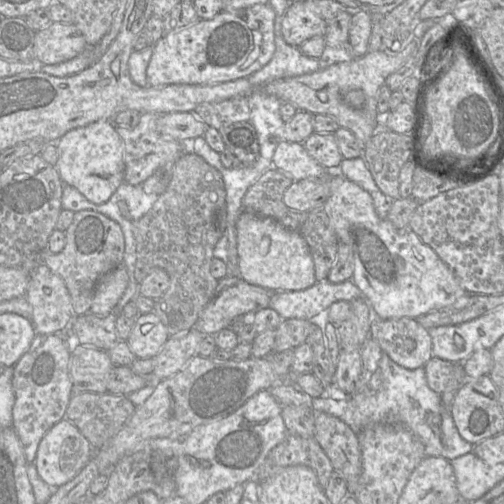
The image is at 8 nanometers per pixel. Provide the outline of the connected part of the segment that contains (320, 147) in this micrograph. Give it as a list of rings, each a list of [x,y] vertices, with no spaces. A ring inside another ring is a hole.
[[[313,132],[303,142],[308,154],[329,172],[338,172],[343,159],[333,133]]]

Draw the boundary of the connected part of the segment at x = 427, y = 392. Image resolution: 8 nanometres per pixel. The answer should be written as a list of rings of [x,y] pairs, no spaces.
[[[382,353],[378,365],[383,376],[379,390],[364,390],[349,396],[324,393],[321,397],[312,399],[311,408],[339,418],[356,435],[375,426],[400,424],[408,428],[423,443],[426,457],[439,456],[451,461],[473,452],[474,445],[461,437],[451,411],[441,402],[440,394],[428,386],[424,366],[406,369],[395,363],[386,353]]]

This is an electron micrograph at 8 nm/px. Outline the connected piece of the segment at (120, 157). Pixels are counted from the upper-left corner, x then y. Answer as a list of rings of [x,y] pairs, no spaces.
[[[100,120],[74,128],[56,142],[56,147],[56,168],[62,182],[79,190],[88,201],[94,204],[106,203],[124,182],[124,142],[110,120]]]

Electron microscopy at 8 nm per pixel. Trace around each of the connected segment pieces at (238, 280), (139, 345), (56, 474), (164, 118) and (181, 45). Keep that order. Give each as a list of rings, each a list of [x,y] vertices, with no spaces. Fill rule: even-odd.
[[[242,277],[220,279],[214,298],[202,311],[194,328],[204,335],[215,336],[238,316],[253,315],[269,308],[271,292],[251,285]]]
[[[149,313],[138,317],[126,342],[136,358],[148,359],[158,354],[169,337],[158,316]]]
[[[66,418],[56,423],[41,439],[35,465],[39,477],[57,489],[74,479],[93,457],[95,450],[78,428]]]
[[[174,112],[158,116],[157,129],[177,141],[186,141],[203,136],[207,125],[193,112]]]
[[[269,3],[255,4],[236,11],[220,11],[212,19],[199,19],[164,35],[153,45],[146,70],[148,85],[209,85],[247,78],[274,55],[274,20],[275,11]]]

